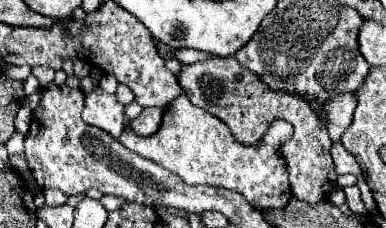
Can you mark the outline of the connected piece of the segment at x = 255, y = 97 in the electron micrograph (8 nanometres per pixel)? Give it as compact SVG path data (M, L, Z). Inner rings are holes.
M234 56L226 58L208 58L196 64L186 64L178 72L178 84L182 84L182 90L190 98L194 106L204 108L206 112L220 118L232 132L234 140L246 146L256 146L262 142L266 130L270 124L278 118L290 122L294 126L292 138L280 146L280 154L286 160L288 176L290 176L290 188L296 198L308 204L316 204L328 198L328 194L336 188L336 172L334 162L330 156L332 140L324 128L320 128L320 122L312 108L290 94L284 92L272 92L252 72L246 72Z

